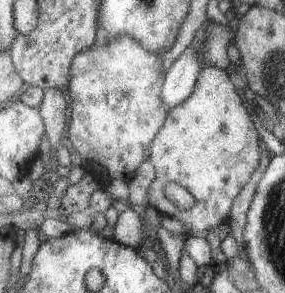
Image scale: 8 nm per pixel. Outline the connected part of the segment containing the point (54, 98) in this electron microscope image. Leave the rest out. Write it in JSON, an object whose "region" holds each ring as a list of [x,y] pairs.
{"region":[[[51,88],[45,92],[43,103],[40,107],[41,115],[47,124],[47,134],[51,138],[51,144],[57,148],[62,142],[63,132],[69,125],[69,117],[67,114],[67,98],[63,94],[63,90],[59,88]]]}

